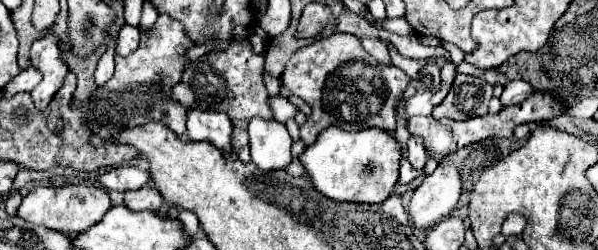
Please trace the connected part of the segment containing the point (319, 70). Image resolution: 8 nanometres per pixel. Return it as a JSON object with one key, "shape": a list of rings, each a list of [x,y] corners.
{"shape":[[[334,33],[298,49],[292,61],[284,67],[284,77],[280,77],[286,91],[304,99],[312,107],[308,123],[300,127],[300,139],[304,145],[312,145],[328,125],[336,125],[344,131],[360,131],[368,127],[394,131],[396,103],[406,91],[408,81],[410,77],[402,69],[376,65],[376,61],[372,61],[362,49],[360,39],[348,33]]]}

